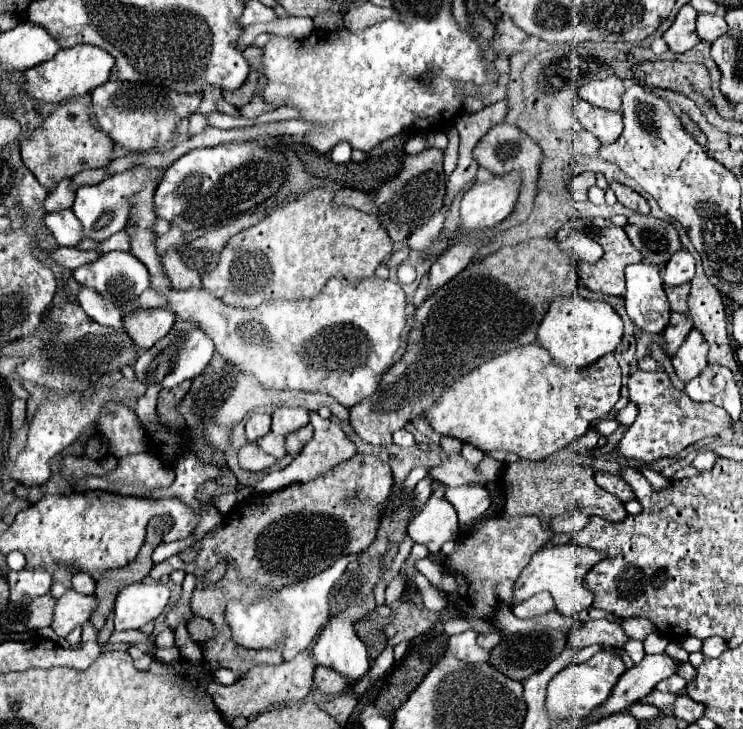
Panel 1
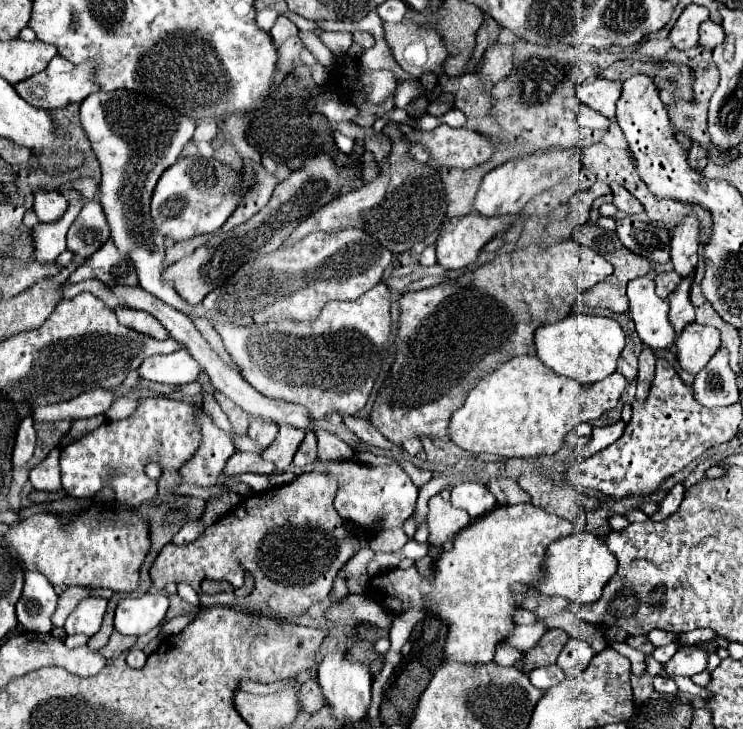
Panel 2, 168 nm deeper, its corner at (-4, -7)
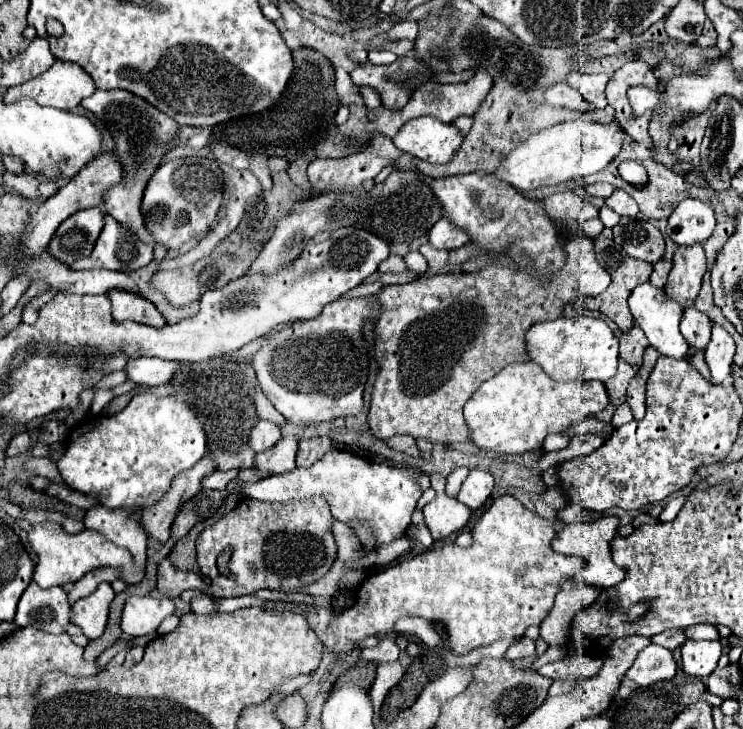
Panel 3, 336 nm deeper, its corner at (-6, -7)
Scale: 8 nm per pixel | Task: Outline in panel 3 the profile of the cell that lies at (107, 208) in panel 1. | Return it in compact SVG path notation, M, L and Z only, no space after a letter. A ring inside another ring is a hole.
M99 207L77 211L57 227L47 249L57 261L71 265L79 257L87 257L93 251L101 227L103 213Z

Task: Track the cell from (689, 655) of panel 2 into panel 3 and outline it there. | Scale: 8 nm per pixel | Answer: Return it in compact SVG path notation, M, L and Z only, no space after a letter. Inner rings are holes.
M689 641L689 643L685 643L681 647L685 673L705 679L709 673L715 671L719 653L721 653L719 641Z

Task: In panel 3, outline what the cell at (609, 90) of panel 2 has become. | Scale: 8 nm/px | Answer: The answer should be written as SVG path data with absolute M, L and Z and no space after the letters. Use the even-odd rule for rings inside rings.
M571 71L567 77L567 83L571 87L575 87L579 91L579 95L597 109L607 107L607 99L605 99L605 83L607 81L609 81L607 73L587 75L587 73L579 73L579 71Z

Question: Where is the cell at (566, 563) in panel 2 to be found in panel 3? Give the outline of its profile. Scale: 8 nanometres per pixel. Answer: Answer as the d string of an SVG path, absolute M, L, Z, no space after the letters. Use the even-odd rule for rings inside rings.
M613 515L599 517L591 523L581 523L581 521L579 523L565 523L563 529L553 539L553 549L557 553L577 555L587 561L587 567L577 575L577 581L587 583L587 585L597 585L603 589L613 587L625 579L625 571L621 567L617 567L611 559L611 541L617 535L617 527L619 527L619 517L613 517Z

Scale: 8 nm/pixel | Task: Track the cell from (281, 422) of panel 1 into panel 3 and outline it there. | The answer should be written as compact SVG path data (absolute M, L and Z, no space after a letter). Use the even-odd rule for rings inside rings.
M281 437L271 449L255 455L255 469L267 471L273 475L281 475L295 469L295 453L297 453L297 439L295 437Z

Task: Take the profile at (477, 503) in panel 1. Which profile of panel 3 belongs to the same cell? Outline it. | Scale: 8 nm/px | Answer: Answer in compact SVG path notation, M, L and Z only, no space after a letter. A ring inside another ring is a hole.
M473 469L467 479L461 485L461 491L457 495L457 499L467 505L471 511L477 511L479 507L483 507L483 503L489 499L491 491L493 491L493 475L489 471L481 471L481 469Z

